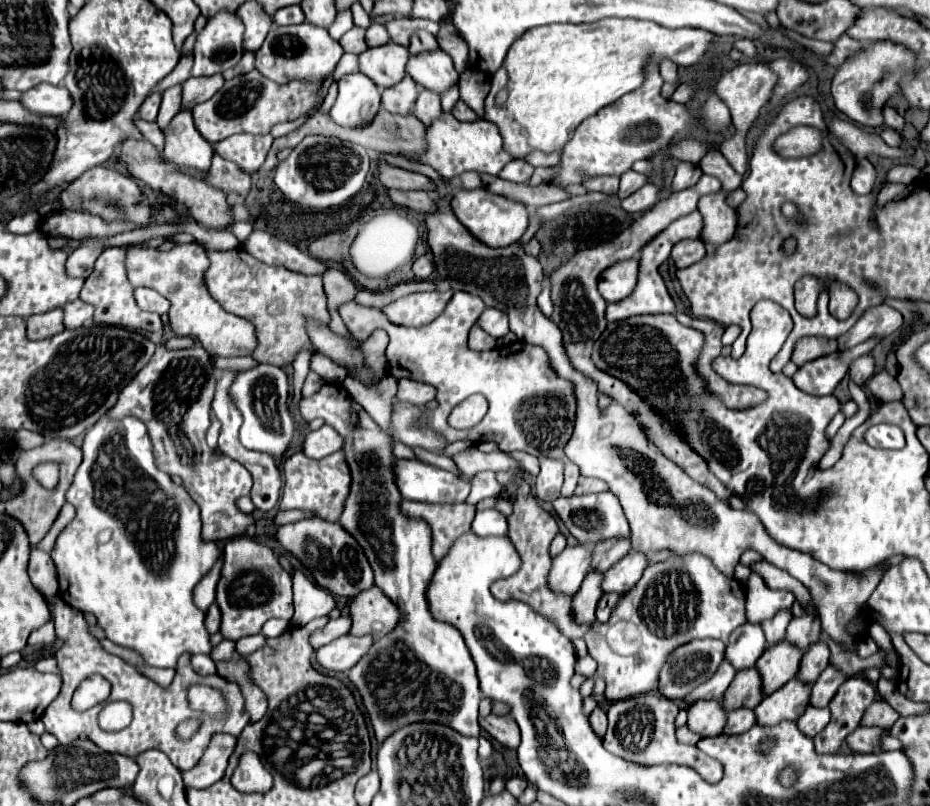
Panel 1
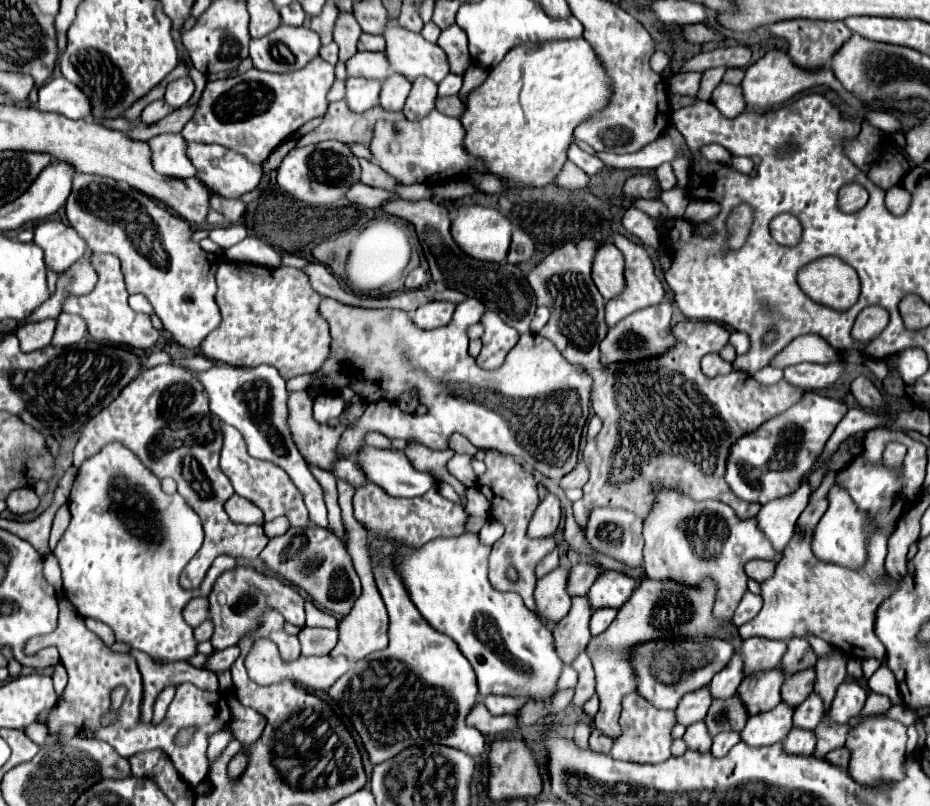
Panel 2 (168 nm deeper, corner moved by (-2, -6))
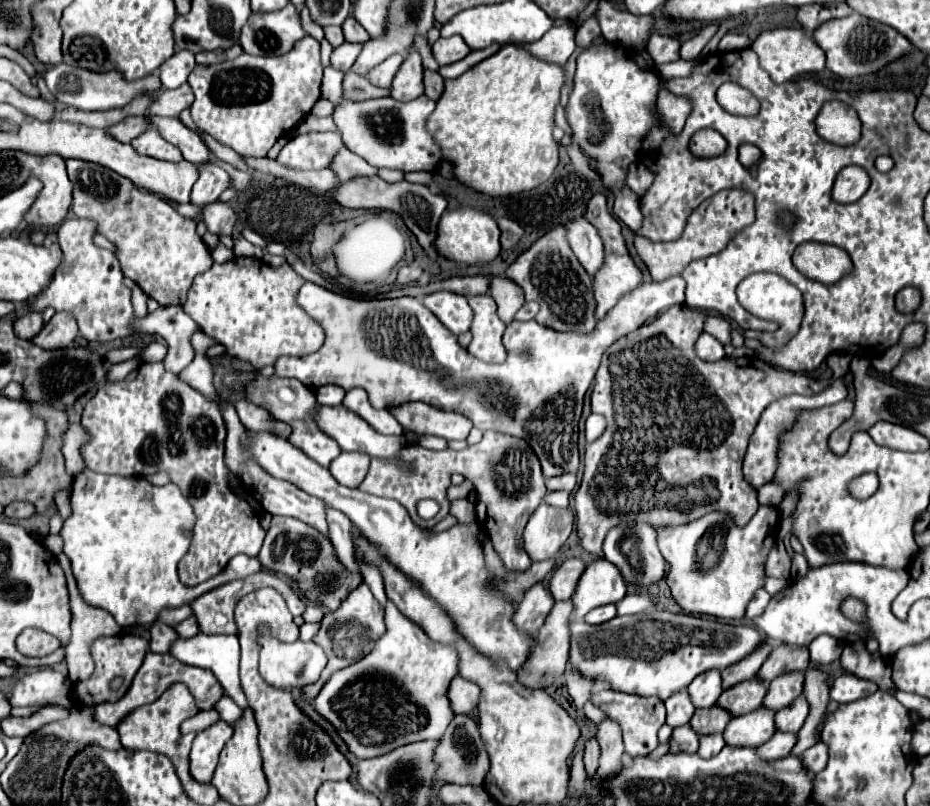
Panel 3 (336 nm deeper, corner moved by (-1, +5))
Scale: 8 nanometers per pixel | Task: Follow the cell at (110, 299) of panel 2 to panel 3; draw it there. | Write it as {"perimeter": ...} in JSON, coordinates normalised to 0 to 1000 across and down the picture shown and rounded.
{"perimeter":[[[77,269],[62,282],[62,301],[69,311],[69,329],[62,334],[52,359],[39,368],[32,368],[28,378],[37,388],[45,388],[52,381],[58,386],[71,386],[82,396],[86,416],[92,423],[114,426],[140,416],[140,401],[146,396],[146,391],[140,376],[142,364],[135,354],[131,354],[133,341],[129,326],[120,313],[101,301],[103,289],[105,277],[101,272]]]}

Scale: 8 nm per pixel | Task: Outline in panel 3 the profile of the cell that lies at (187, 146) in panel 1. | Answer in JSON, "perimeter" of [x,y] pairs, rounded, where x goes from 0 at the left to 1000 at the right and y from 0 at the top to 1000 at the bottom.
{"perimeter":[[[166,158],[155,163],[153,167],[148,167],[142,175],[142,180],[151,192],[159,192],[159,195],[166,195],[166,197],[176,197],[176,200],[189,200],[189,202],[196,200],[194,185],[183,180],[181,175],[176,175],[174,167]]]}

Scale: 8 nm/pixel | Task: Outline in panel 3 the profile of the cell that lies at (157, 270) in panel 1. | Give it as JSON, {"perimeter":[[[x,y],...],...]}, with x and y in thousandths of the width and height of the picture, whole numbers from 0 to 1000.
{"perimeter":[[[71,197],[71,210],[80,230],[77,262],[105,274],[108,289],[127,306],[131,339],[174,381],[198,378],[206,346],[228,331],[226,309],[211,292],[211,274],[194,269],[183,252],[166,239],[153,242],[142,225],[105,202]]]}

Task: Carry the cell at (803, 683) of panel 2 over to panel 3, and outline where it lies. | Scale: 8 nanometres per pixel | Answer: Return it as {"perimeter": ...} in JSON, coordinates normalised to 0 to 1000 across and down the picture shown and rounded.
{"perimeter":[[[862,833],[837,837],[832,845],[826,847],[826,857],[824,857],[819,875],[824,880],[839,882],[839,880],[847,877],[856,865],[862,862],[862,850],[865,850],[865,835]]]}

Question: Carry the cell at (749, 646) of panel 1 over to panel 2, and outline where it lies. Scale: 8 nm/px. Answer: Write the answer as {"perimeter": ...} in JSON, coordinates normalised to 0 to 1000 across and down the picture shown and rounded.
{"perimeter":[[[790,806],[786,821],[773,834],[769,836],[769,841],[765,844],[765,861],[769,866],[782,866],[788,864],[795,854],[795,849],[801,841],[801,824],[799,824],[799,811],[797,806]]]}

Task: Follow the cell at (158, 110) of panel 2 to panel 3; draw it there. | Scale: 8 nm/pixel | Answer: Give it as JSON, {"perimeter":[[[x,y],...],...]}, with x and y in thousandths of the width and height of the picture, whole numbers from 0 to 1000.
{"perimeter":[[[198,103],[191,110],[174,113],[168,120],[168,125],[163,125],[163,130],[159,133],[159,140],[161,143],[176,143],[176,145],[191,145],[198,135],[204,135],[206,128],[209,128],[206,108],[202,103]]]}

